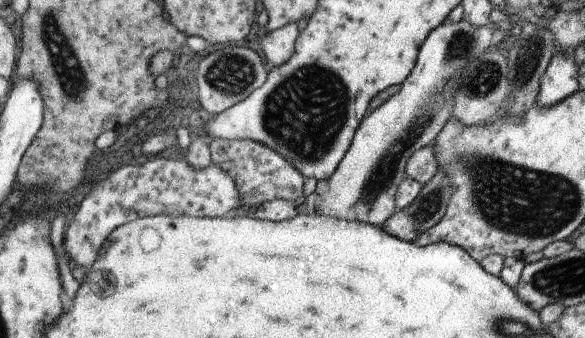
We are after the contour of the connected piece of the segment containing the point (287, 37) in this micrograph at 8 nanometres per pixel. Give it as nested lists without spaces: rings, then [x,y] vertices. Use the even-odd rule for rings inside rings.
[[[291,22],[286,23],[282,28],[268,32],[264,36],[261,48],[272,66],[281,67],[293,57],[296,50],[295,44],[300,33],[298,24]]]

